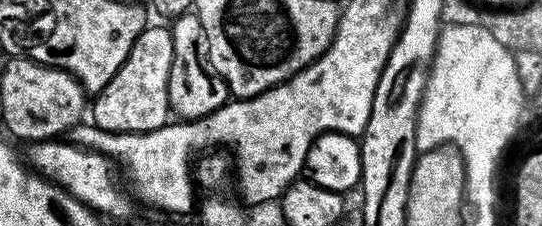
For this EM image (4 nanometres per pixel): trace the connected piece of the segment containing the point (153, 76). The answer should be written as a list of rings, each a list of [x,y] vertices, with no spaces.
[[[154,24],[147,25],[146,29],[140,32],[140,36],[134,41],[132,48],[122,67],[116,72],[116,76],[112,76],[112,80],[108,82],[106,87],[97,93],[95,100],[92,102],[92,114],[94,110],[94,118],[92,118],[93,125],[99,126],[101,130],[111,130],[112,132],[120,132],[121,134],[139,134],[140,132],[152,132],[156,128],[167,125],[171,121],[172,111],[170,109],[170,101],[168,100],[168,80],[172,72],[172,56],[174,49],[172,48],[172,36],[170,35],[171,27],[166,24],[165,26],[154,26]]]

